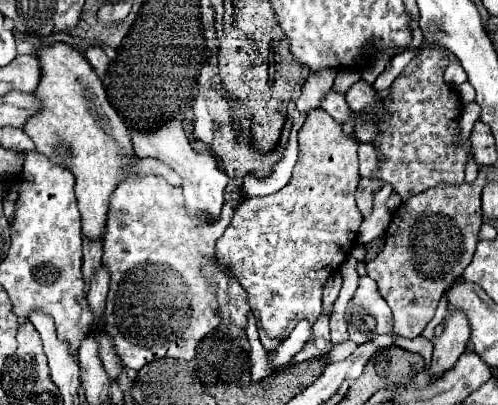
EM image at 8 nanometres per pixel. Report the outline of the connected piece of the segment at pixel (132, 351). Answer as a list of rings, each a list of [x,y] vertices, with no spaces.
[[[131,174],[125,176],[125,180],[113,192],[102,256],[102,263],[111,272],[105,324],[109,336],[113,338],[115,352],[126,367],[138,371],[151,360],[163,356],[193,360],[195,348],[201,342],[201,338],[205,338],[219,326],[219,318],[215,316],[215,298],[211,296],[211,290],[199,276],[199,258],[203,254],[215,254],[215,242],[227,230],[227,224],[231,222],[231,216],[241,202],[243,196],[225,202],[223,218],[219,222],[201,224],[187,212],[183,190],[171,186],[161,176],[141,178]]]

